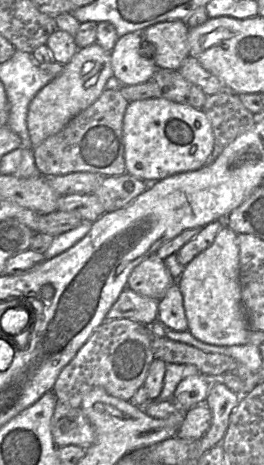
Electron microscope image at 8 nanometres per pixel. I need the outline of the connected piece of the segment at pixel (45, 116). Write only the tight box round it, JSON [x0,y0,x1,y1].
[27,43,113,148]

